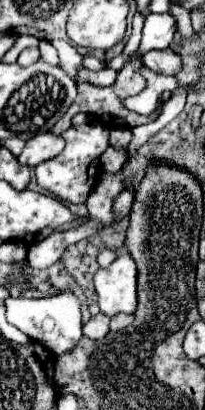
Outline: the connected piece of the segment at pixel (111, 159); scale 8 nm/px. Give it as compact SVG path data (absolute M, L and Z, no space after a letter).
M109 147L109 149L101 155L99 161L101 161L101 167L103 167L107 173L117 173L117 171L123 167L125 159L127 159L127 151L117 151L117 149Z

